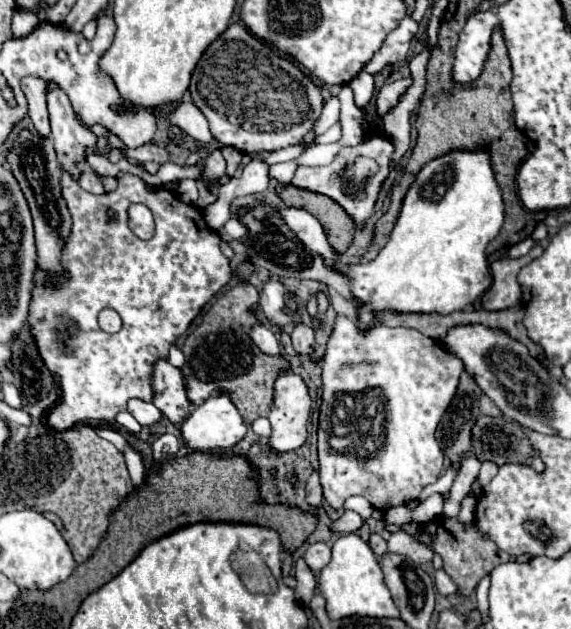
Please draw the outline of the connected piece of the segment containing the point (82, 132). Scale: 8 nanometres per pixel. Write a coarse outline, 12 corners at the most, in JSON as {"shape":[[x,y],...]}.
{"shape":[[49,85],[47,107],[59,167],[79,181],[95,137],[69,97]]}

